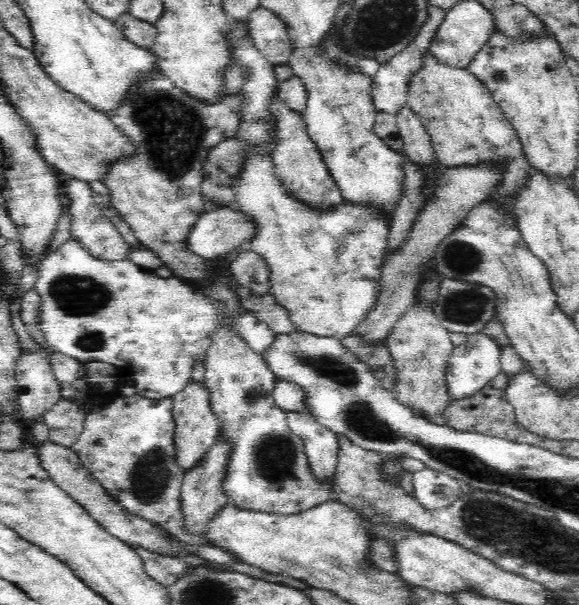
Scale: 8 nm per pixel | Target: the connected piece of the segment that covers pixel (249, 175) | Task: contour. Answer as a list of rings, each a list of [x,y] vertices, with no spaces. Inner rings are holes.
[[[260,151],[253,152],[252,160],[249,160],[249,165],[243,176],[241,176],[241,184],[237,186],[237,203],[234,205],[235,209],[243,209],[243,211],[253,215],[259,223],[259,234],[255,236],[255,240],[251,240],[251,244],[243,244],[243,248],[239,250],[255,250],[255,252],[265,257],[269,267],[271,267],[271,291],[277,302],[281,303],[282,307],[288,312],[289,318],[293,323],[293,327],[297,331],[313,334],[314,336],[321,336],[331,338],[337,341],[343,341],[353,337],[355,332],[360,328],[360,324],[364,322],[365,318],[373,312],[373,308],[377,306],[377,300],[381,294],[381,276],[382,276],[382,258],[385,252],[385,245],[388,239],[389,227],[386,226],[384,220],[380,215],[373,215],[368,210],[361,210],[360,208],[350,207],[348,204],[336,207],[331,212],[314,212],[309,211],[308,207],[302,206],[296,200],[291,200],[285,193],[283,188],[279,186],[275,175],[273,174],[271,158],[262,156]]]

